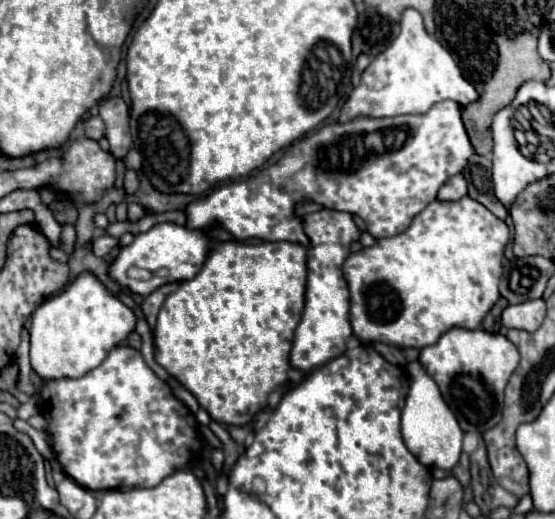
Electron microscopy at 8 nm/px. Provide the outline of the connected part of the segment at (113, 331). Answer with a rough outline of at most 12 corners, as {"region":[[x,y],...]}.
{"region":[[89,272],[31,316],[31,368],[79,378],[135,330]]}

